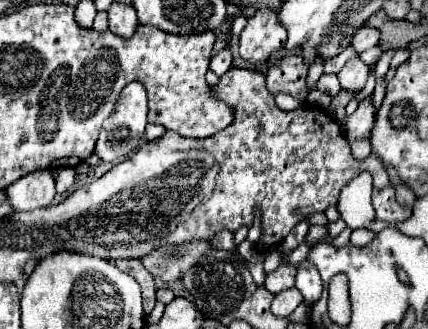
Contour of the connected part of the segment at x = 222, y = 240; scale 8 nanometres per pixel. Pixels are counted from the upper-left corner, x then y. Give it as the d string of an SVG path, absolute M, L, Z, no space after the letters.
M221 230L221 234L215 234L215 238L209 240L209 244L219 250L233 250L233 234L227 230Z

